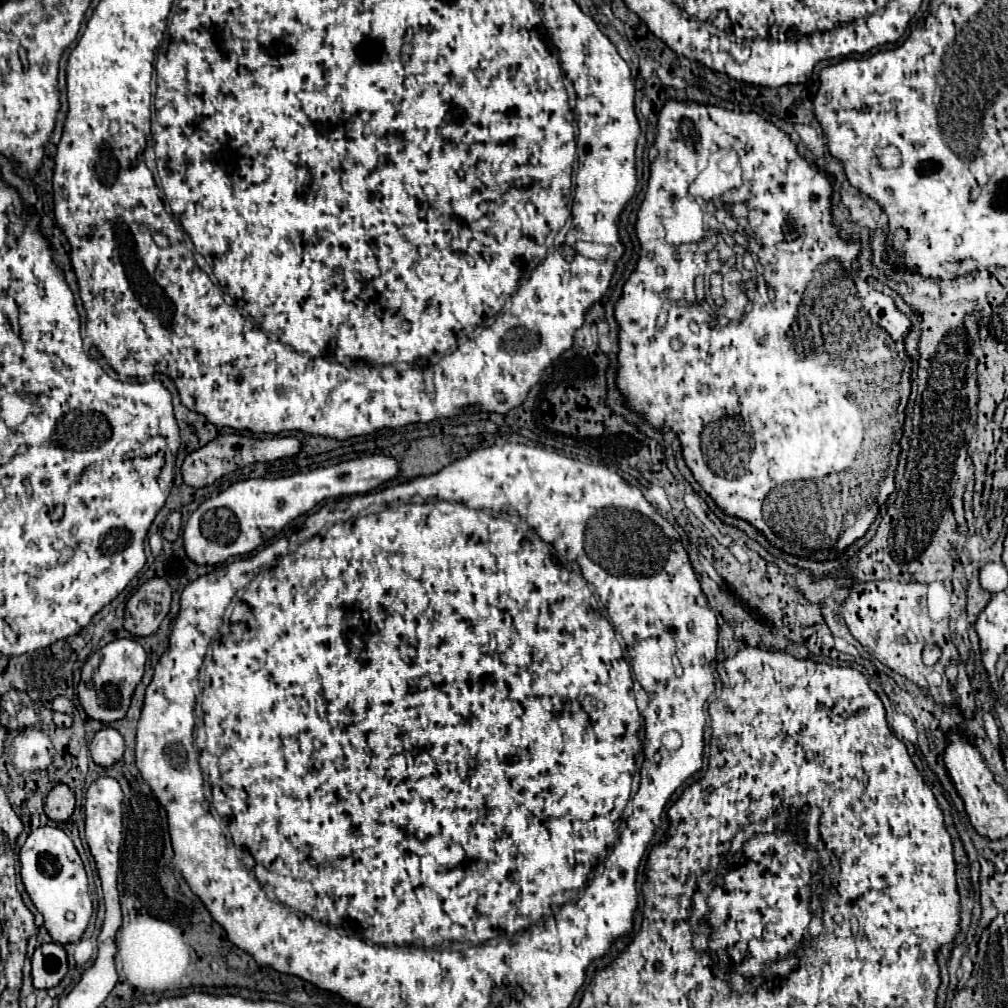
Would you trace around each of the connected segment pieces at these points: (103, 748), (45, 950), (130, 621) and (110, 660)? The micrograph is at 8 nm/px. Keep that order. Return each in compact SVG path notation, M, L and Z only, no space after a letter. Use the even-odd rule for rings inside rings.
M109 726L109 728L101 728L93 736L89 750L91 750L91 758L95 764L113 766L115 762L119 762L123 758L125 742L123 742L123 736L115 728Z
M43 944L35 950L31 958L31 976L33 986L37 990L49 990L55 988L61 978L67 974L67 954L61 944Z
M163 578L147 580L125 606L125 630L133 636L157 632L171 608L171 586Z
M131 638L113 640L107 646L103 646L101 650L93 652L81 670L81 682L77 686L77 696L87 716L103 724L121 720L127 714L135 686L143 678L145 662L147 662L147 654L143 646Z

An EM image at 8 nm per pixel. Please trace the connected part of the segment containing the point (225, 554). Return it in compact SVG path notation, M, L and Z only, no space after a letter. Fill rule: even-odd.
M372 454L361 460L349 460L289 477L235 482L225 492L199 504L199 508L189 516L183 528L185 554L199 566L213 566L225 562L231 556L251 554L265 540L271 540L275 534L279 534L287 522L307 514L321 500L375 490L379 484L395 478L395 474L397 462L393 458Z

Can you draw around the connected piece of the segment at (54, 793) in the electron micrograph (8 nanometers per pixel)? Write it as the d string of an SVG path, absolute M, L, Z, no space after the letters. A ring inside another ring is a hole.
M55 784L45 798L45 814L53 822L65 822L75 808L75 796L65 784Z

